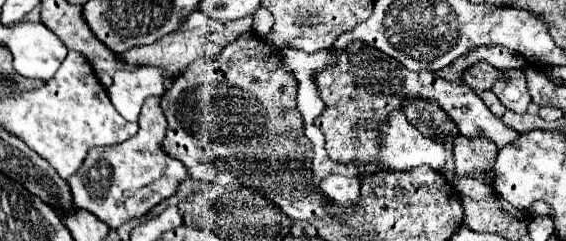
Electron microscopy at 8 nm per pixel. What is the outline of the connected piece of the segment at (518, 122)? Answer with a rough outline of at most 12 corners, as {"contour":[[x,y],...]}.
{"contour":[[506,111],[505,125],[526,133],[532,129],[550,129],[538,115],[516,115]]}

